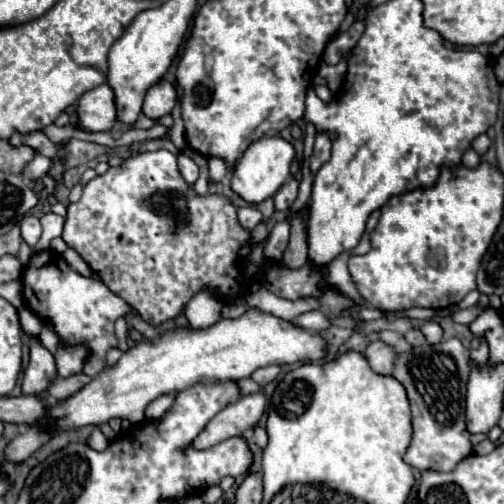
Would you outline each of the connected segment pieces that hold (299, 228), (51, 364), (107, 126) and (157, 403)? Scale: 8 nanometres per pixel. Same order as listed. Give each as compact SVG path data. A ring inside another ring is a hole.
M301 212L293 216L291 222L291 240L283 254L283 264L291 270L297 270L307 264L307 242L305 242L305 224L301 220Z
M31 338L31 362L23 374L23 394L43 394L55 376L57 368L53 354L39 338Z
M101 84L85 92L77 100L79 124L89 132L109 132L117 124L115 92L109 84Z
M159 396L157 400L153 400L153 402L147 406L145 418L149 418L149 420L159 420L159 416L163 416L163 412L167 412L167 408L171 408L171 400L173 400L173 396Z

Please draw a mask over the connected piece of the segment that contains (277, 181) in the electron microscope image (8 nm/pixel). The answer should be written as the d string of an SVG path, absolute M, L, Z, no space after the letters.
M263 136L251 142L249 148L243 152L239 164L235 164L233 168L231 190L251 204L259 204L265 198L271 198L281 188L281 184L289 178L289 166L293 158L295 158L293 144L281 136Z

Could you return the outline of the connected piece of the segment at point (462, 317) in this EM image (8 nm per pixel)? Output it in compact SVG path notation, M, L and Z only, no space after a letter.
M475 304L475 306L471 306L471 308L465 308L465 310L455 312L455 314L453 314L453 320L455 320L455 322L461 322L461 324L471 324L483 310L487 310L487 306Z

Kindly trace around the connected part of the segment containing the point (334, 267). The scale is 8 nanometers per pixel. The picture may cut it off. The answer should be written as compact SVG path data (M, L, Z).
M343 252L343 254L339 254L335 260L331 260L329 270L327 270L327 282L329 282L331 286L337 286L343 294L351 296L355 302L365 304L363 296L357 292L357 288L355 288L351 276L349 276L349 270L347 270L347 258L349 258L349 254Z

